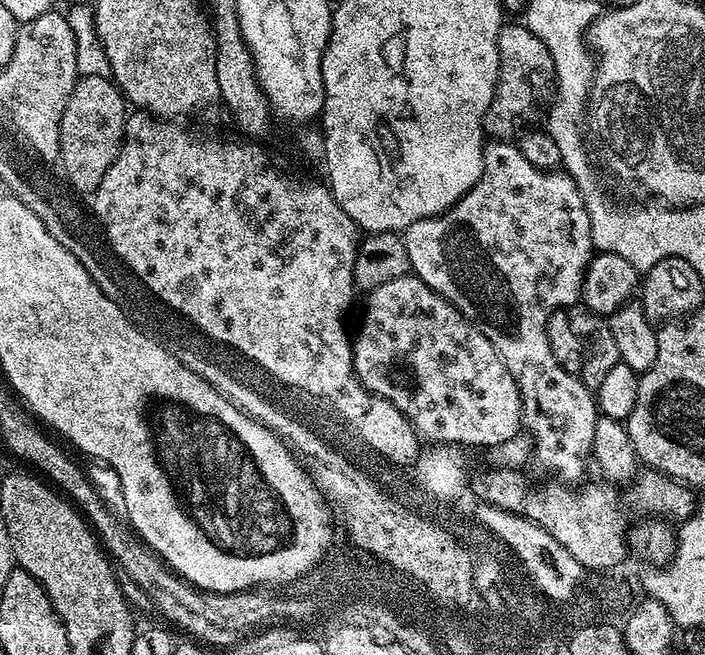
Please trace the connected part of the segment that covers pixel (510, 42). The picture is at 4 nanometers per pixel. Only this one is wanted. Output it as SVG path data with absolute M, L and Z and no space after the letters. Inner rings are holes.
M508 22L501 28L498 62L500 77L496 83L496 99L492 102L490 128L500 135L497 137L508 138L511 132L519 133L525 127L524 120L545 115L554 99L556 71L554 58L550 58L550 50L546 50L546 42L542 42L542 38L538 38L538 34L531 32L523 22Z

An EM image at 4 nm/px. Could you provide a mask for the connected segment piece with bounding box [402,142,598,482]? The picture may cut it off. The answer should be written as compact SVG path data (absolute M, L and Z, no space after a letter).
M492 142L485 143L484 146L484 173L480 176L480 181L476 185L474 185L465 196L460 199L459 202L453 206L453 208L449 208L447 212L443 212L441 216L431 216L430 218L426 218L425 220L419 220L418 222L414 222L409 226L409 228L404 229L402 235L404 237L404 241L406 242L406 254L410 254L410 269L422 282L426 282L426 286L430 286L430 290L432 292L437 292L442 298L446 298L449 302L452 303L457 310L462 313L468 320L472 321L473 324L479 326L480 333L486 337L486 339L490 342L490 346L494 346L494 350L500 356L501 362L506 366L506 370L510 370L510 374L514 378L514 382L518 386L518 390L520 391L520 401L522 402L522 410L520 411L522 417L523 427L526 429L527 435L530 437L531 444L531 459L534 461L536 459L536 464L541 468L544 472L549 472L549 477L555 478L560 482L580 482L585 479L584 471L587 470L588 464L590 468L590 457L592 456L592 443L594 442L594 426L596 425L596 421L598 419L598 409L596 407L596 398L593 392L593 389L588 388L581 382L579 375L575 372L567 372L566 370L562 370L562 366L558 366L558 362L554 358L554 354L552 353L552 342L550 339L550 327L548 328L548 319L551 318L552 315L555 314L559 308L568 308L571 304L579 305L582 300L582 293L584 290L584 271L588 269L588 264L592 261L592 257L594 255L594 249L592 246L592 231L590 230L590 214L586 210L586 206L584 205L584 193L578 190L578 186L575 182L572 181L571 176L568 175L567 172L563 170L557 170L554 172L543 172L542 170L538 170L534 166L530 166L530 162L526 162L526 158L522 158L522 154L520 153L519 147L515 143L512 142L496 142L500 144L492 144Z

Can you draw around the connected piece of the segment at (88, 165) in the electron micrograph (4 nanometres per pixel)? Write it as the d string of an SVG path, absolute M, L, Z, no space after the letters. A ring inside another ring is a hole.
M107 75L104 76L77 79L70 102L66 102L66 114L62 114L60 127L59 167L78 191L88 194L98 190L102 178L106 178L106 170L110 170L116 160L124 143L124 125L130 115L120 89Z

